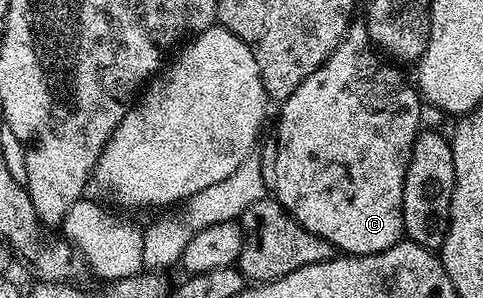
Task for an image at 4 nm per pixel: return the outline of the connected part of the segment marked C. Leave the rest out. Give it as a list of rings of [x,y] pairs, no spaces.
[[[360,20],[353,21],[352,25],[348,27],[348,35],[341,40],[335,52],[317,70],[310,72],[310,76],[306,76],[306,80],[302,80],[302,84],[298,84],[298,88],[294,88],[294,92],[290,97],[283,99],[282,105],[279,107],[280,151],[276,154],[276,171],[273,174],[271,171],[270,174],[271,185],[272,182],[276,185],[274,197],[277,202],[283,204],[286,213],[292,218],[296,218],[298,224],[302,224],[302,228],[306,228],[306,232],[314,232],[314,236],[322,236],[322,240],[326,240],[337,251],[348,256],[386,252],[386,248],[398,244],[405,237],[402,192],[406,184],[406,168],[410,164],[416,135],[422,130],[420,125],[422,98],[417,87],[411,81],[408,83],[395,68],[397,69],[391,61],[381,57],[376,47],[372,45],[372,37],[368,34],[367,25]]]

